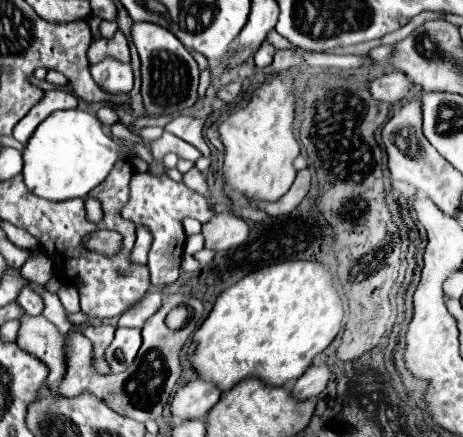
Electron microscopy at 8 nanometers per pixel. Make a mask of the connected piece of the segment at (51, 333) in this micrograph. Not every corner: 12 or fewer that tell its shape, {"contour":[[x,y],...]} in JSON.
{"contour":[[21,314],[17,344],[49,368],[65,372],[63,334],[41,314]]}

